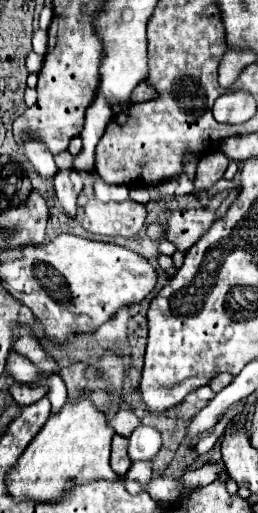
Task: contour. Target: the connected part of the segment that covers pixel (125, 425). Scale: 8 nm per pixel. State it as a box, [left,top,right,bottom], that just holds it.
[110,406,140,438]

